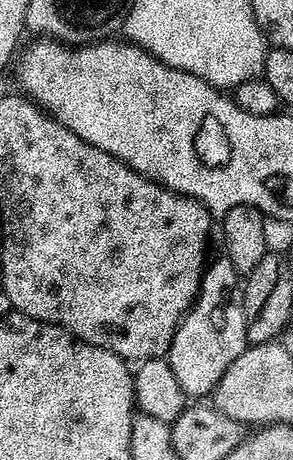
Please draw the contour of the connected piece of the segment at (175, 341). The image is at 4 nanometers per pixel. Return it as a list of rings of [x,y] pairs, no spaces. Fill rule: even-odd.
[[[226,257],[219,258],[213,258],[205,266],[196,302],[177,325],[166,356],[170,369],[174,369],[174,377],[178,377],[178,385],[182,385],[188,397],[211,396],[222,373],[230,369],[233,361],[250,345],[246,337],[242,276]]]

